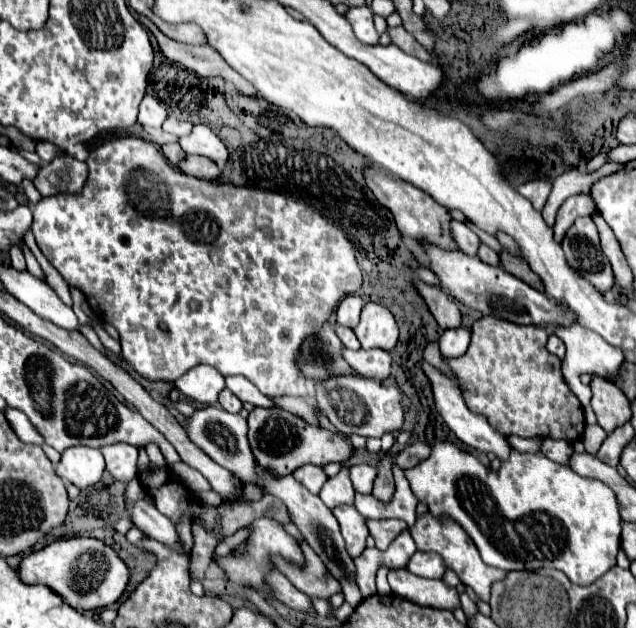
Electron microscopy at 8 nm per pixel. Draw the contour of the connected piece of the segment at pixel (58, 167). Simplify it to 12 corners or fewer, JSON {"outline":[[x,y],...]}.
{"outline":[[62,155],[40,167],[42,197],[82,191],[86,163]]}

